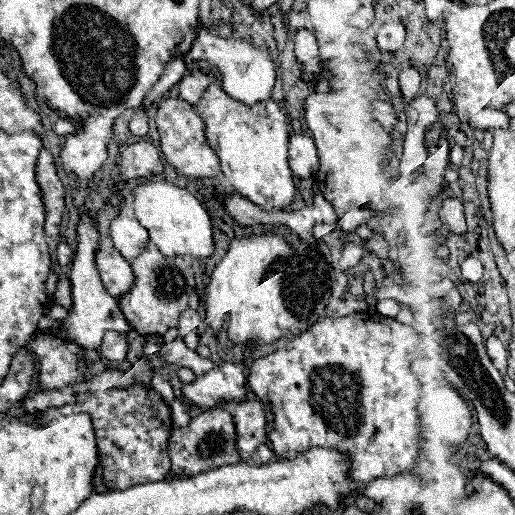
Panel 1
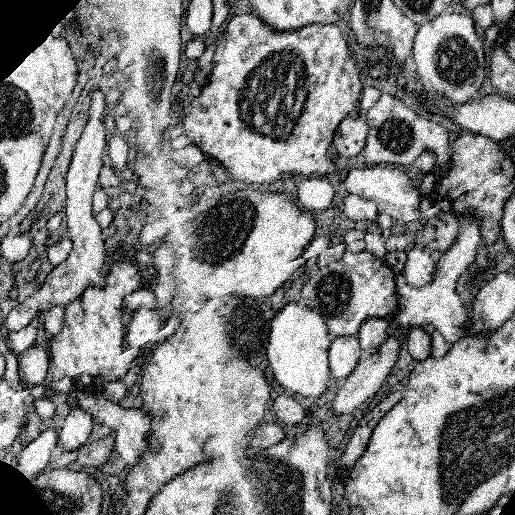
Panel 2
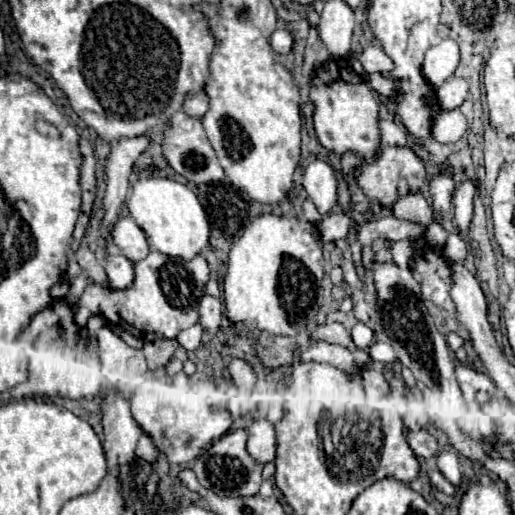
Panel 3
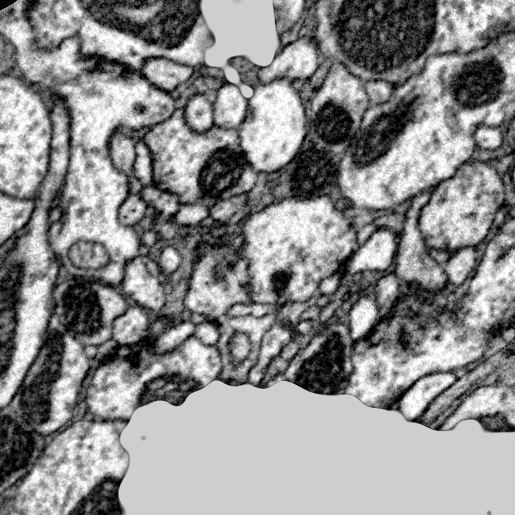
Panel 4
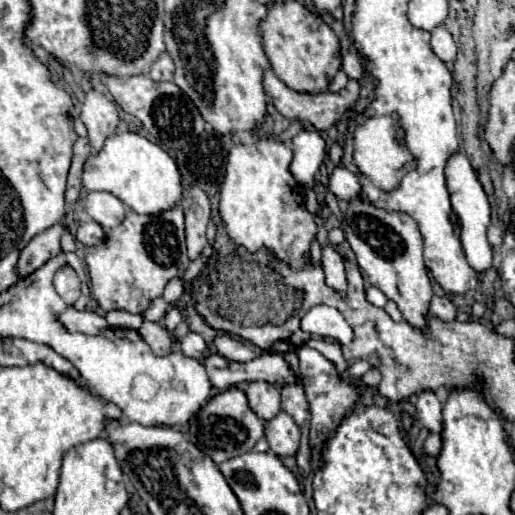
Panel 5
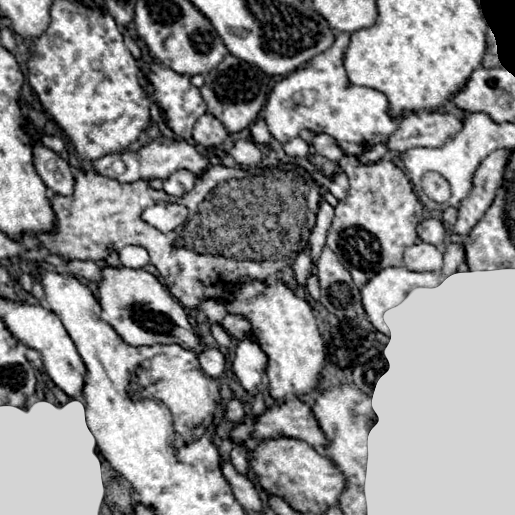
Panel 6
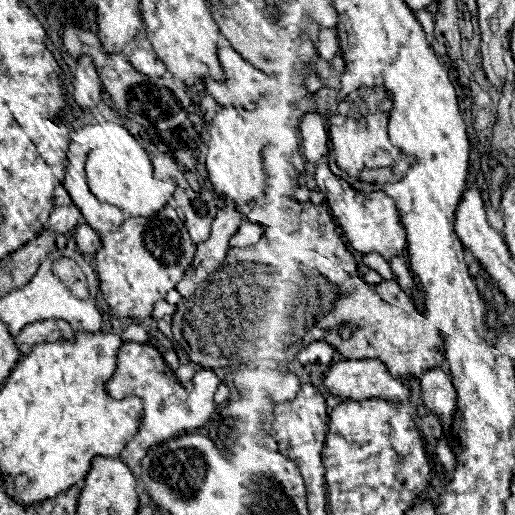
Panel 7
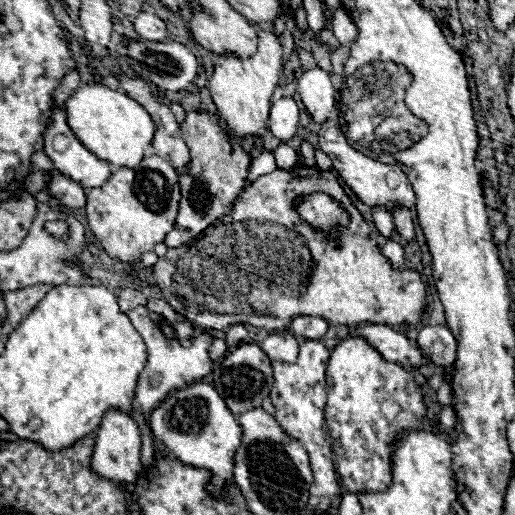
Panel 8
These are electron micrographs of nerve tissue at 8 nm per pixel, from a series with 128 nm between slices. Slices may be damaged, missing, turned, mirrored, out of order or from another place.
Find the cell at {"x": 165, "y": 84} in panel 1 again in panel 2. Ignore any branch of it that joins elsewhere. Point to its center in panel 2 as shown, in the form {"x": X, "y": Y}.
{"x": 267, "y": 434}

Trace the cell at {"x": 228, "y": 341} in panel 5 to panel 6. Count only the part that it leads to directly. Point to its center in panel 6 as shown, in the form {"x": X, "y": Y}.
{"x": 245, "y": 153}

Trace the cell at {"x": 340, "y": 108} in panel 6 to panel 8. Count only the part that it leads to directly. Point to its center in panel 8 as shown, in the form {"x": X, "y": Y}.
{"x": 170, "y": 366}

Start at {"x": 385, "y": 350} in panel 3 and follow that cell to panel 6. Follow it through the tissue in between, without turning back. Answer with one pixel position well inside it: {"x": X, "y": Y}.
{"x": 134, "y": 256}

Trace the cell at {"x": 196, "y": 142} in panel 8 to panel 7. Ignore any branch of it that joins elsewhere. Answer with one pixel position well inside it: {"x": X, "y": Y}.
{"x": 209, "y": 255}

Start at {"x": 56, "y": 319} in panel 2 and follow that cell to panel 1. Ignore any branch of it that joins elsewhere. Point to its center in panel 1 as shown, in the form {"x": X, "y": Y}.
{"x": 385, "y": 113}

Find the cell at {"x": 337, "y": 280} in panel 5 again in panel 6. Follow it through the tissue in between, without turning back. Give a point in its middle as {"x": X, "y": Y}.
{"x": 215, "y": 310}

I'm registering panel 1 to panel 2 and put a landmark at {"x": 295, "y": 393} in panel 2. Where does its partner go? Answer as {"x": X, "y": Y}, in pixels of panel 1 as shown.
{"x": 137, "y": 173}

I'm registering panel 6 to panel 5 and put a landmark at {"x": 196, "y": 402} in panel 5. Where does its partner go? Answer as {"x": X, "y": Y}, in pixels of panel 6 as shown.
{"x": 272, "y": 101}

